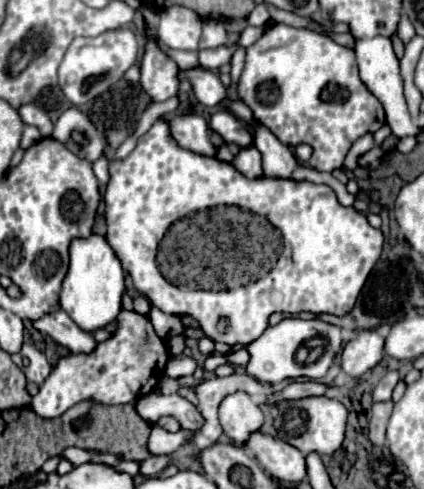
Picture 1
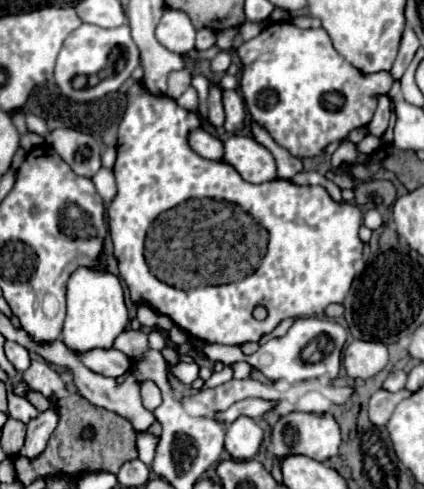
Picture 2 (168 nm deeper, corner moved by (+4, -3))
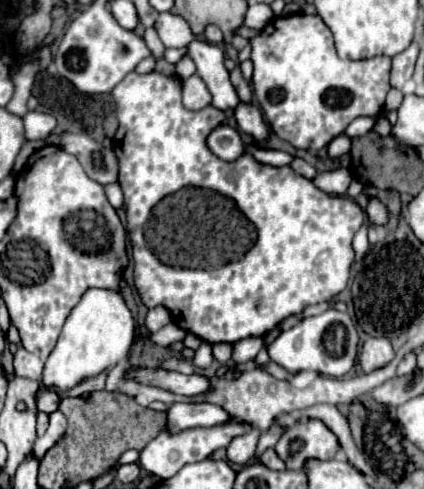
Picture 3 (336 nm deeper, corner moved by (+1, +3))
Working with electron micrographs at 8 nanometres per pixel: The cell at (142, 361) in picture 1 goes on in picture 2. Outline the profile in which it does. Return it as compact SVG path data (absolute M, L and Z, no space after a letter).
M56 407L40 413L38 419L30 421L28 431L26 431L26 441L24 441L24 447L20 449L20 455L30 459L30 461L38 459L44 453L46 443L50 439L50 433L56 429L56 423L58 423Z

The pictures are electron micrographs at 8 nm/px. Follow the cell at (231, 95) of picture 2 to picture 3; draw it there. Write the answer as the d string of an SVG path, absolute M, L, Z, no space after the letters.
M239 103L235 107L235 119L237 119L237 125L241 131L253 135L257 141L263 141L267 139L269 135L269 129L267 129L267 123L263 121L263 115L261 115L261 109L257 105L251 105L251 103Z

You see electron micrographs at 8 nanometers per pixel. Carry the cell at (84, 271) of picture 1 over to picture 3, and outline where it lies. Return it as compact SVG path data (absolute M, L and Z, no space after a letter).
M87 289L67 317L59 341L49 359L45 361L41 383L55 385L65 391L85 377L103 373L109 365L127 357L133 335L135 323L123 295L117 289Z

